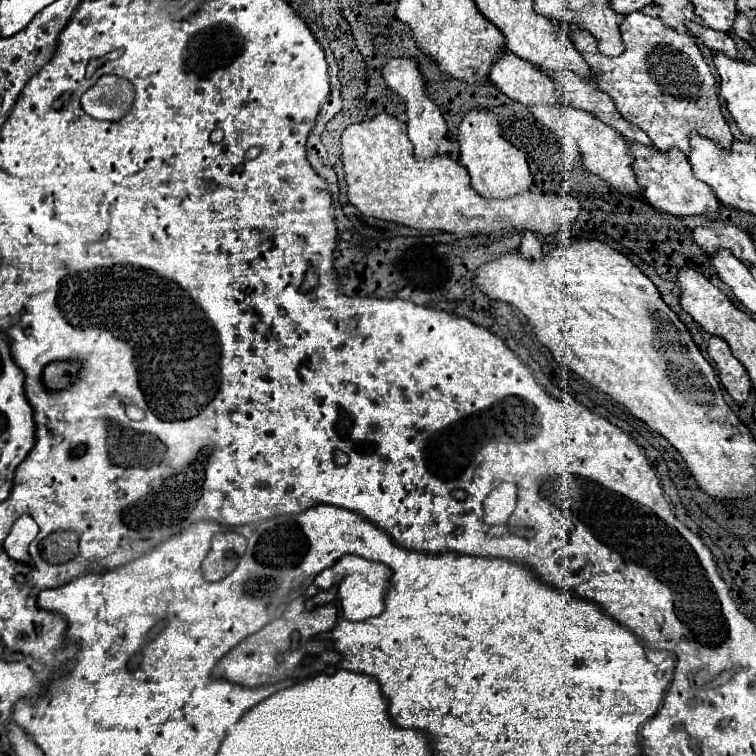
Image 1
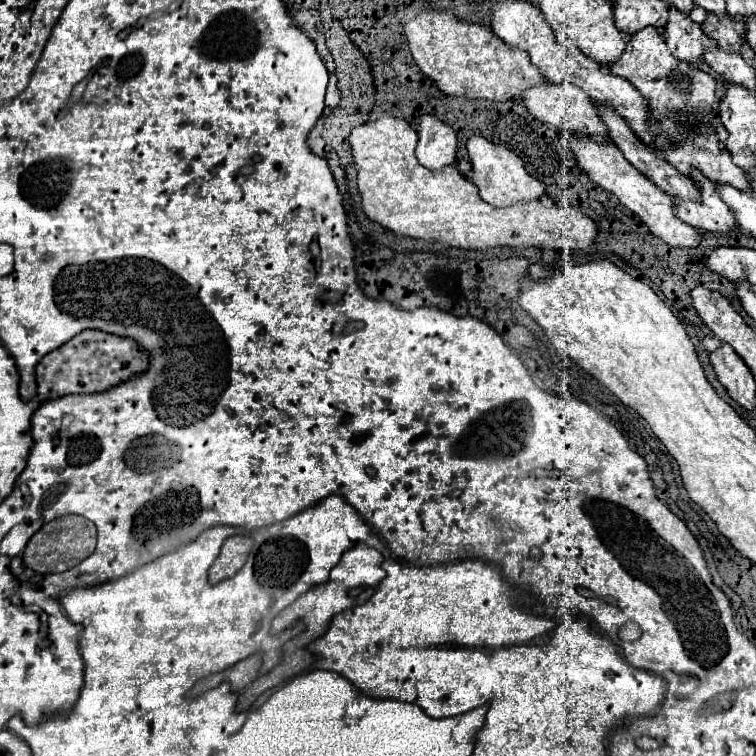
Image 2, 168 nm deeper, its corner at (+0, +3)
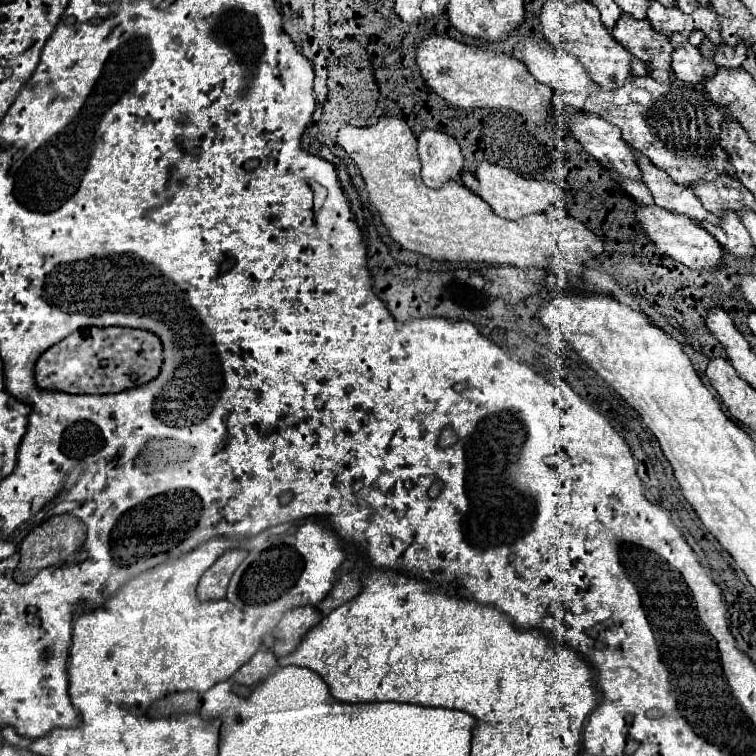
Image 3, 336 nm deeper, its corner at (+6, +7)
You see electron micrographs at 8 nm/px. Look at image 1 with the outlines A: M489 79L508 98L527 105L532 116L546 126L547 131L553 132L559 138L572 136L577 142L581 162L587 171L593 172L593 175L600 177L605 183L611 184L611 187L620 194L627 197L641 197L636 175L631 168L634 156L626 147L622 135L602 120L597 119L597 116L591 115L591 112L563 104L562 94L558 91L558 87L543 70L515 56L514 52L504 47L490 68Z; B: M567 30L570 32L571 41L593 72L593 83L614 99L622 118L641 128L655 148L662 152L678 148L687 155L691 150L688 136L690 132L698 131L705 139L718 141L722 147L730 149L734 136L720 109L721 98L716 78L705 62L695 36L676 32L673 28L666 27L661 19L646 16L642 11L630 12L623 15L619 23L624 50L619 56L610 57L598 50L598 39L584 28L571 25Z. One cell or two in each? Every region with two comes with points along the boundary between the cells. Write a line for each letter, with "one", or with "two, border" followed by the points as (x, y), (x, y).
A: two, border (562, 103), (534, 103), (527, 105)
B: one

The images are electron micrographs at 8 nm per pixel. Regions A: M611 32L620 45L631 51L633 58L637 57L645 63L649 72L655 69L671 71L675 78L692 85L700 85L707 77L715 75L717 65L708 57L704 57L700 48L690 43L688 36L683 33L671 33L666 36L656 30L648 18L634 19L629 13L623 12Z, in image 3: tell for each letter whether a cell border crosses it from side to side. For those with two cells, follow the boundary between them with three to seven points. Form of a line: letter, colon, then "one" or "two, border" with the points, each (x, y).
A: two, border (669, 36), (669, 42), (672, 46), (670, 70)

